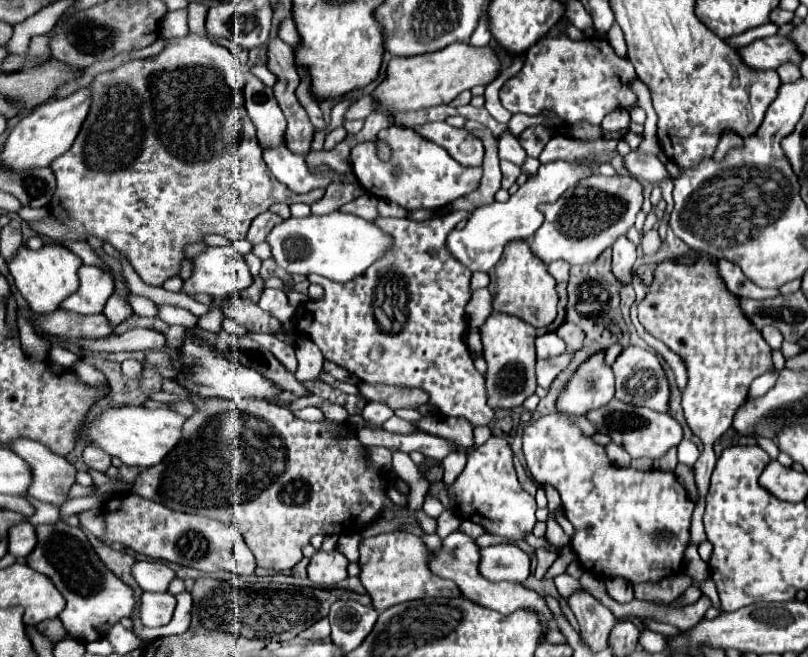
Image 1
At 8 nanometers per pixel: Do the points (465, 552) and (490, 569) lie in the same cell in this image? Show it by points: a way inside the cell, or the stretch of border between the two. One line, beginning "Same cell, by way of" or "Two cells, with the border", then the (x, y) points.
Two cells, with the border (480, 548), (481, 560), (478, 562), (478, 572), (481, 573), (481, 575), (486, 580), (492, 581), (493, 583), (506, 581), (514, 584), (522, 584)

